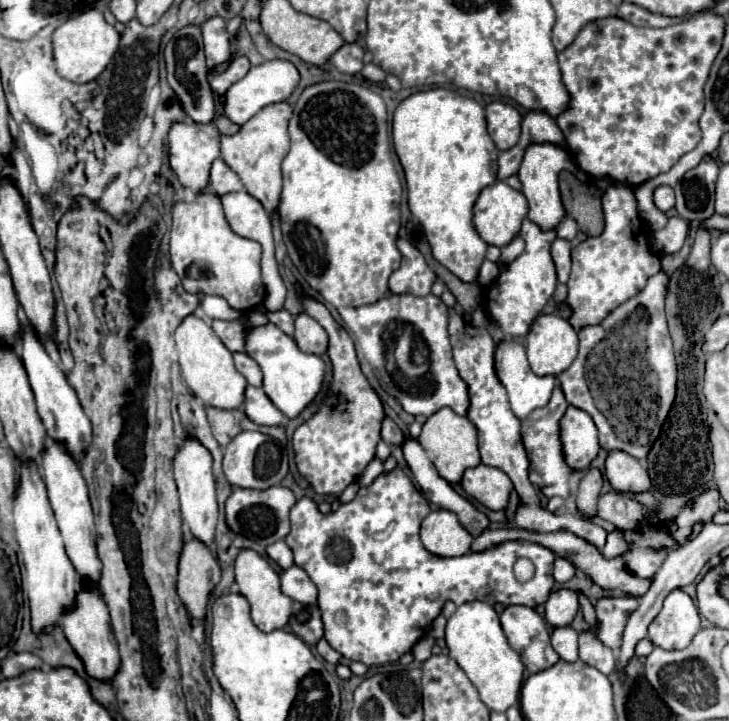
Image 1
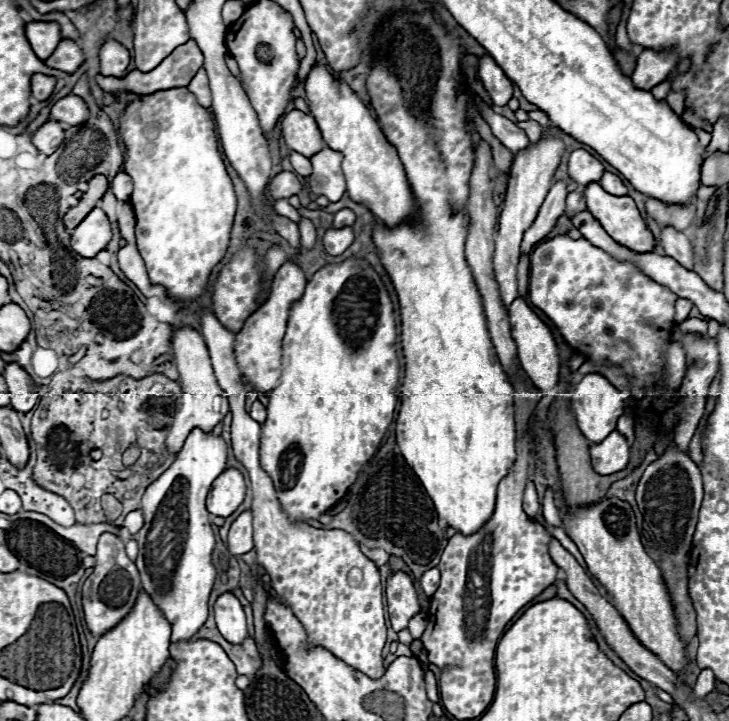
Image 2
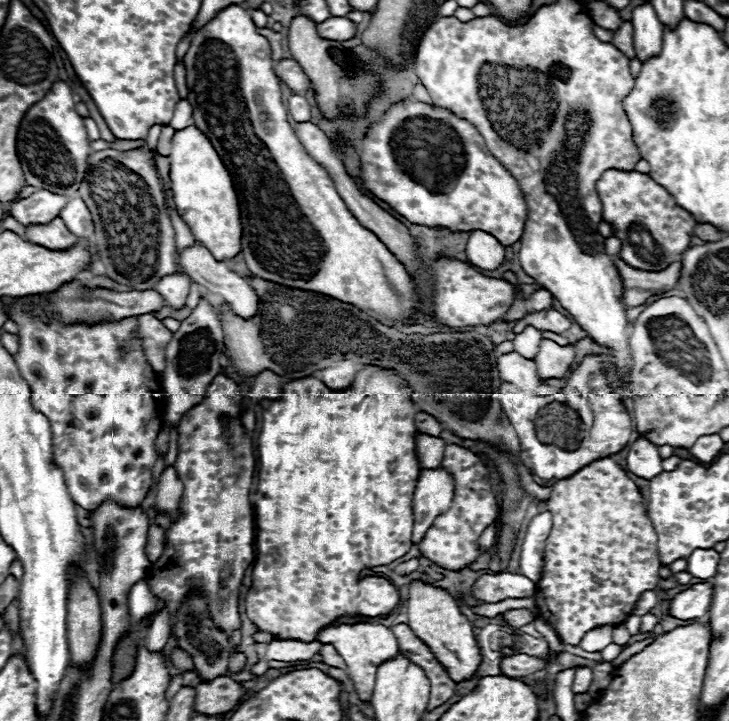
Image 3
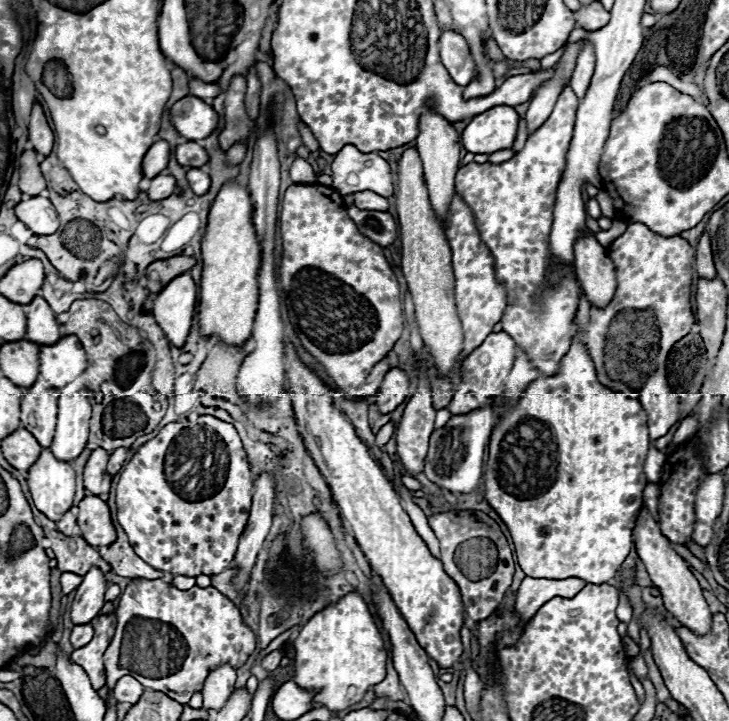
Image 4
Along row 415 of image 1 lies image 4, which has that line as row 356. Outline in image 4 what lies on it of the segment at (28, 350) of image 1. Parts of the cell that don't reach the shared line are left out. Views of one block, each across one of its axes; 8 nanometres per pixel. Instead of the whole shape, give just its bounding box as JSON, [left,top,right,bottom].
[38,336,86,388]

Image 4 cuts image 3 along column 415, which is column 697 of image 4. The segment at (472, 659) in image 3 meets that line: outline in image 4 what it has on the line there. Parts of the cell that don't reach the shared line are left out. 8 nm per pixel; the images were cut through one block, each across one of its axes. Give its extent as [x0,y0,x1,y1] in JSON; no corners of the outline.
[632,508,712,634]

